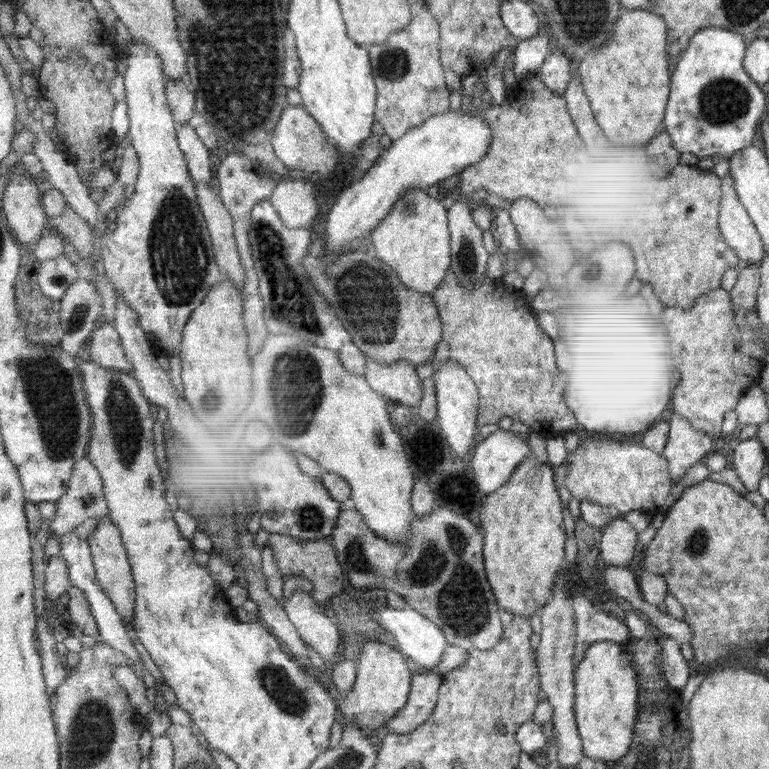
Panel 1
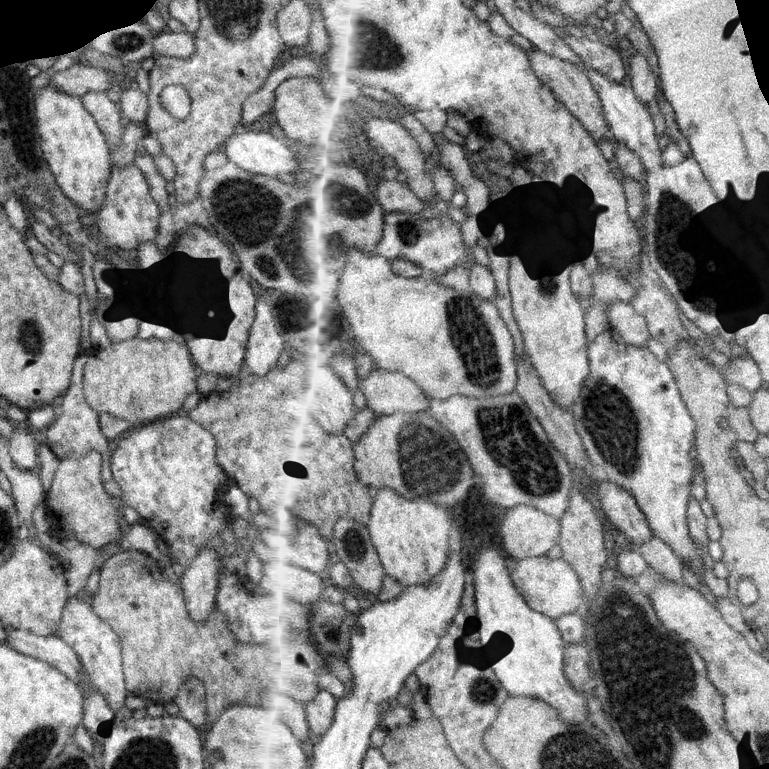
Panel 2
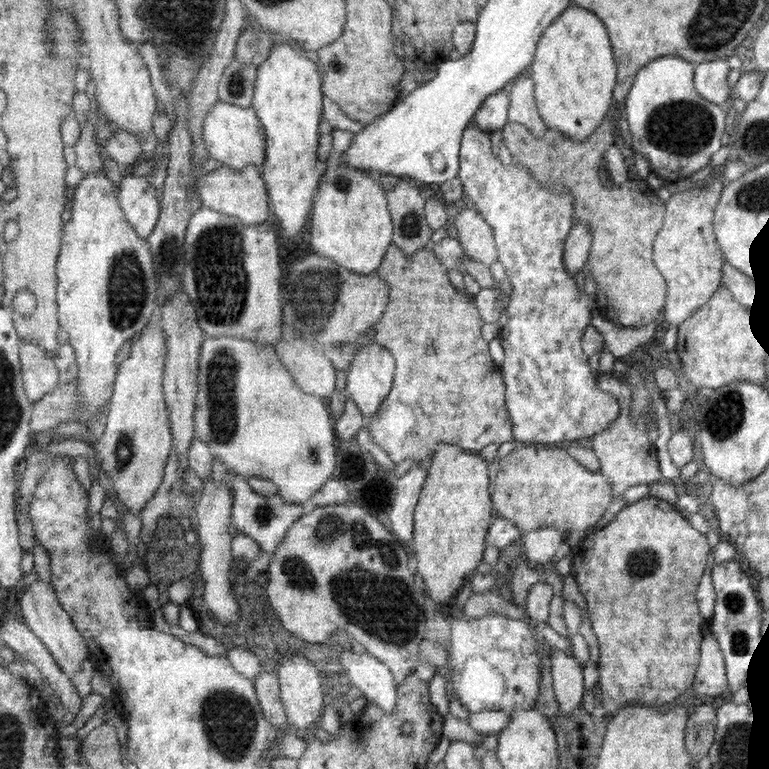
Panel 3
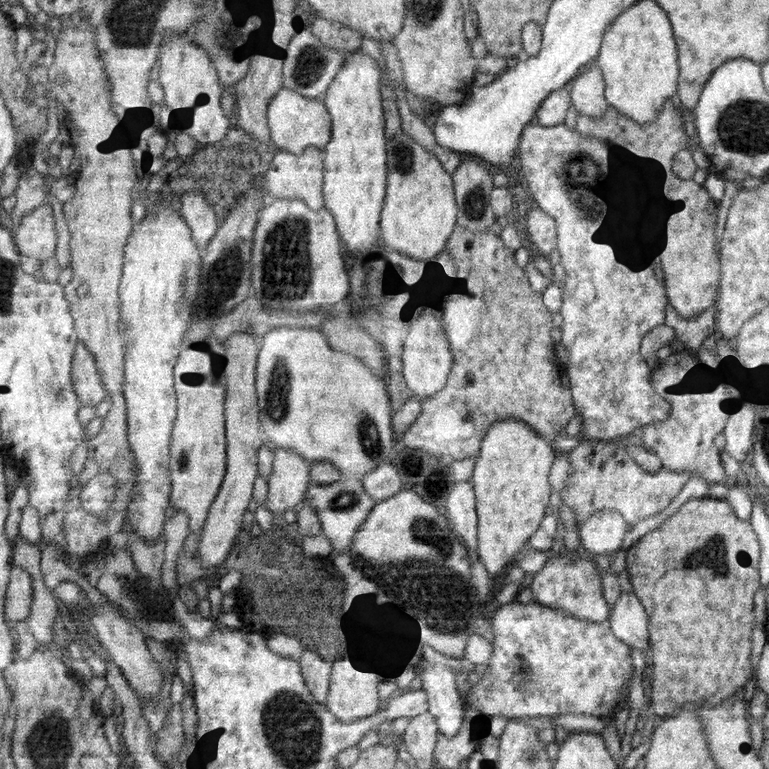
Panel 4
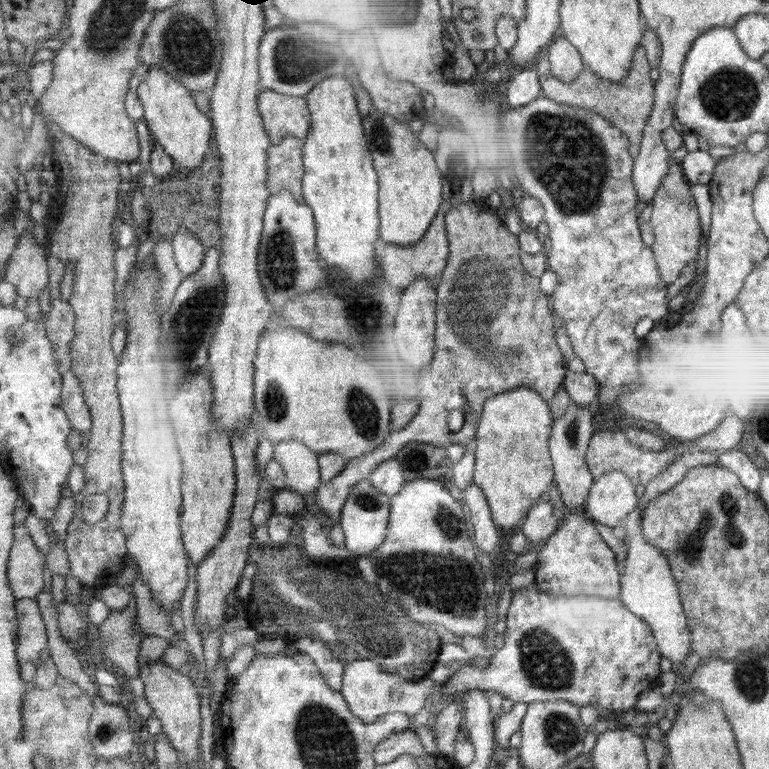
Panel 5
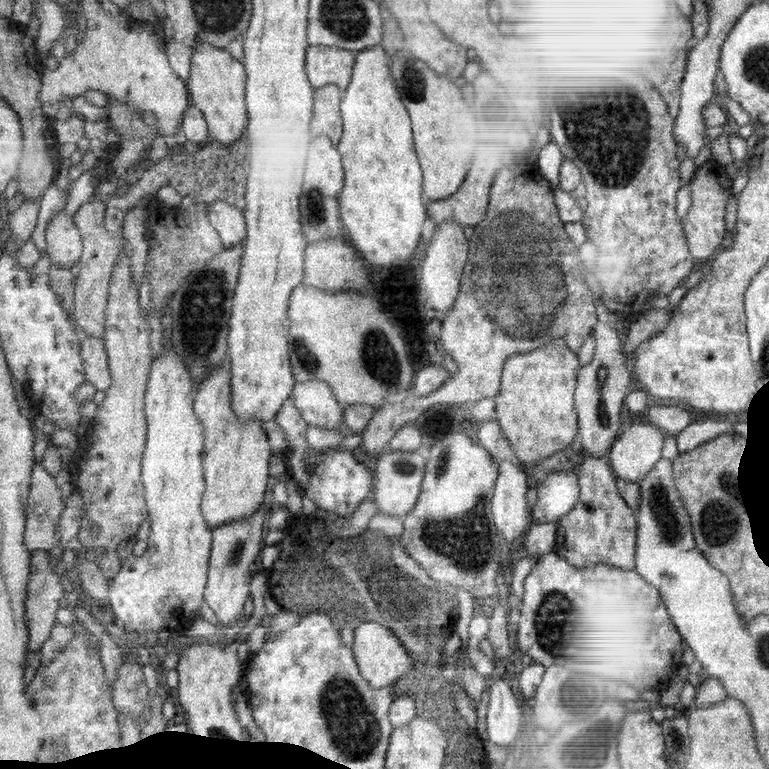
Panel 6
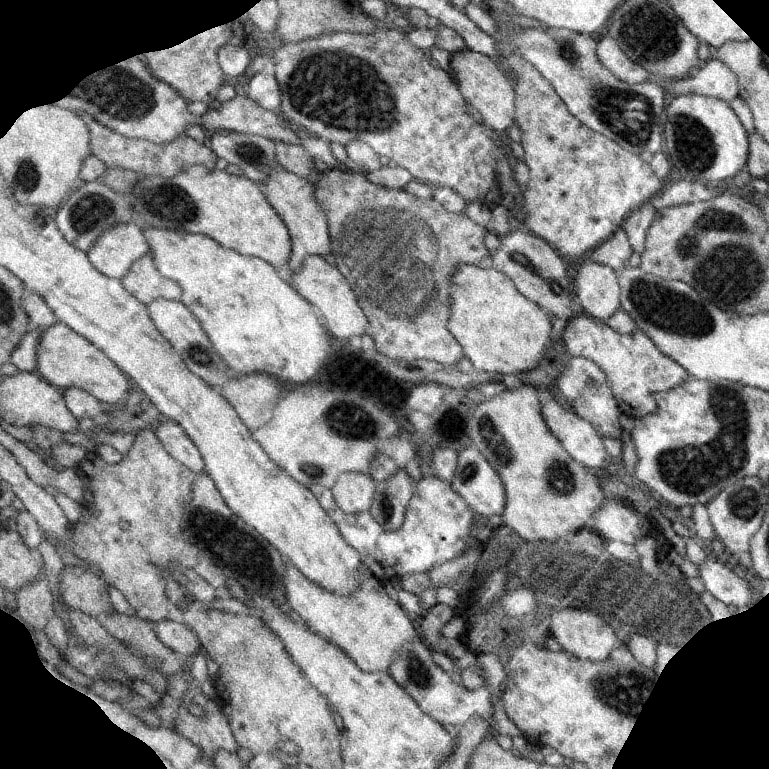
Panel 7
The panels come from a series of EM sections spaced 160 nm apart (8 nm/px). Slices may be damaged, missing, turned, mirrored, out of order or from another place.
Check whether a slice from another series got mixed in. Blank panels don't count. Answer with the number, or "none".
none

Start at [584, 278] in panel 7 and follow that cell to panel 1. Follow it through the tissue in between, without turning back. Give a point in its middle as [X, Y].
[618, 542]

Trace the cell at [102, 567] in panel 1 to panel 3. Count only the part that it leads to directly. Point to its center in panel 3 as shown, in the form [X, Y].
[40, 608]

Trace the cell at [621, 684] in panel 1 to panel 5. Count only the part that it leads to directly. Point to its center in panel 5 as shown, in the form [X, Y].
[620, 759]

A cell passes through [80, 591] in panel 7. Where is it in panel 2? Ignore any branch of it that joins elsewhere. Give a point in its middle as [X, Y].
[768, 416]

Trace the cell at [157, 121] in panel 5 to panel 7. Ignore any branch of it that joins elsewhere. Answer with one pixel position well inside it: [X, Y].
[67, 358]

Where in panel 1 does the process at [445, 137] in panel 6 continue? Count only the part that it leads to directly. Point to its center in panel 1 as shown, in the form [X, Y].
[416, 241]

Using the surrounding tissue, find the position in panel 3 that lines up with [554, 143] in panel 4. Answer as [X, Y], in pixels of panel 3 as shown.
[486, 145]

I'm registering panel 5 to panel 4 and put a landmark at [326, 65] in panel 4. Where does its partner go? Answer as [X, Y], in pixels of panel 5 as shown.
[302, 66]

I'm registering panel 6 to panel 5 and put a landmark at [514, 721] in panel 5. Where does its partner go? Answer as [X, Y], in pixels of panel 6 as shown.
[532, 687]

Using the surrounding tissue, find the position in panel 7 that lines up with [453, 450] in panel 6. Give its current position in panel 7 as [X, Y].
[486, 428]

